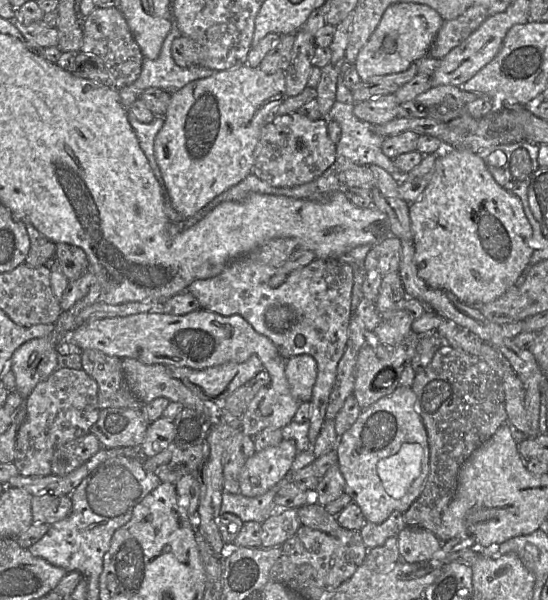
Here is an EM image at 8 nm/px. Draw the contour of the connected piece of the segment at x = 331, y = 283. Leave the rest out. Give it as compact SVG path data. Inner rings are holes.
M293 238L271 239L250 253L232 260L215 277L195 280L186 291L198 300L200 309L223 316L240 315L256 332L273 342L283 359L287 360L301 354L308 354L315 359L318 373L312 392L308 431L308 439L313 446L325 420L329 397L336 380L338 363L348 344L354 269L343 257L315 259L309 265L292 271L279 287L270 287L270 278L299 247L298 240Z

